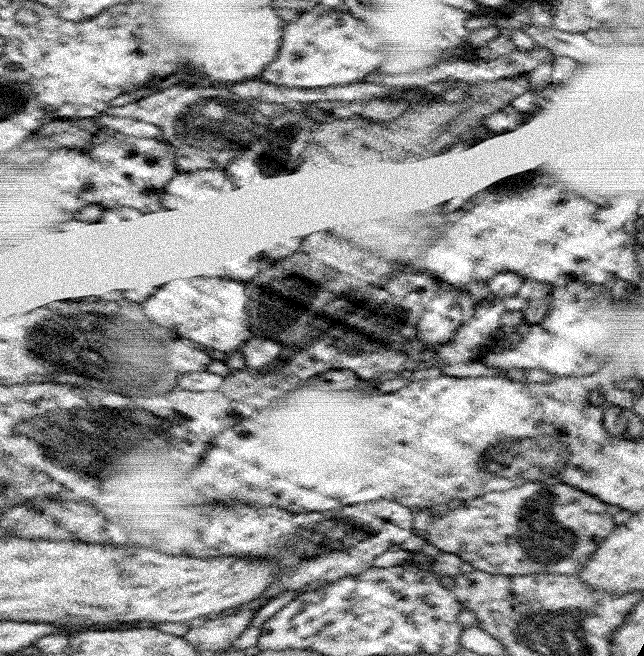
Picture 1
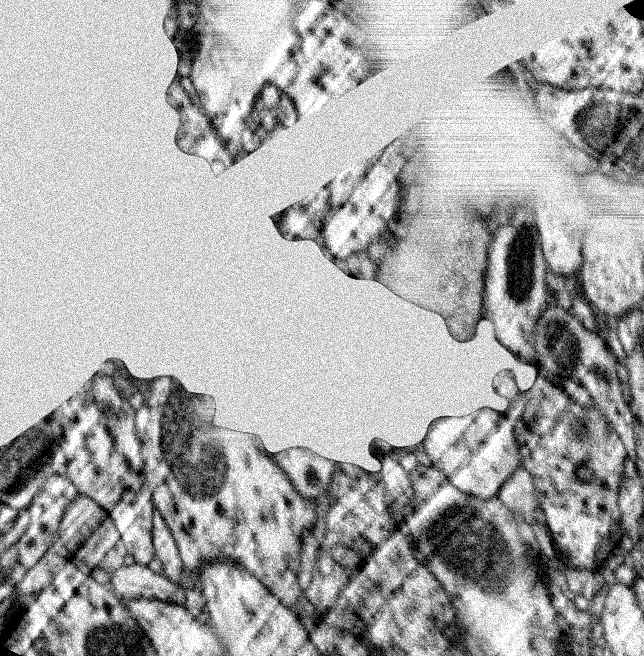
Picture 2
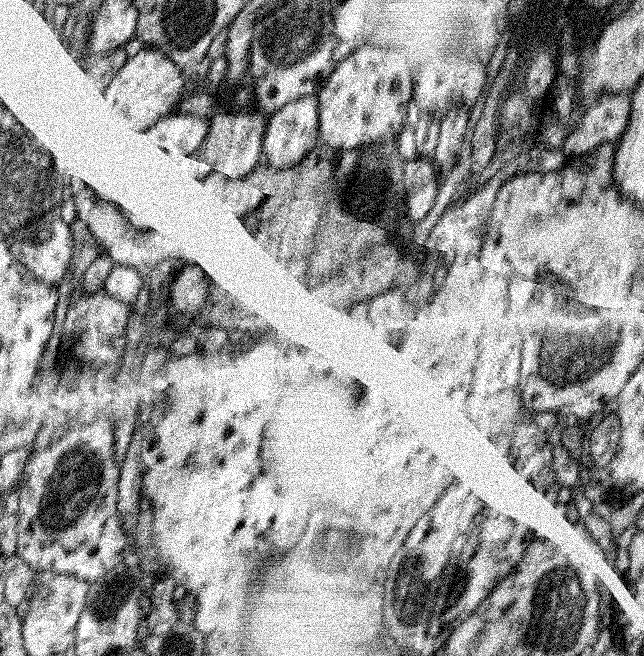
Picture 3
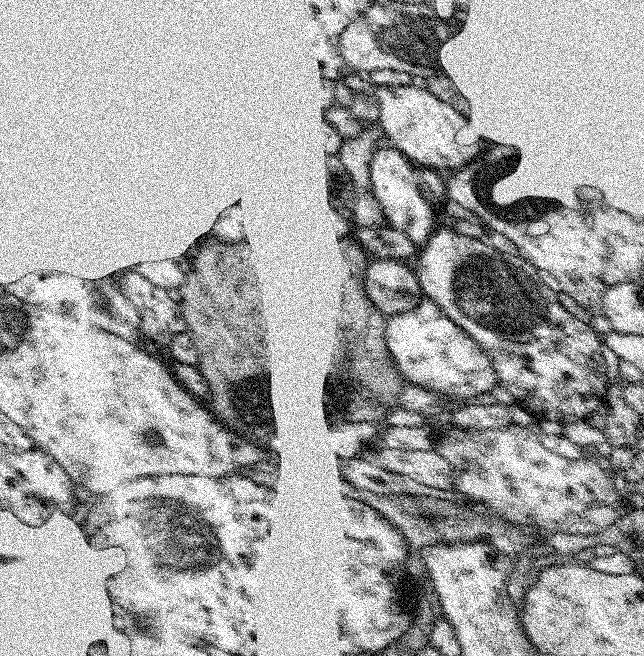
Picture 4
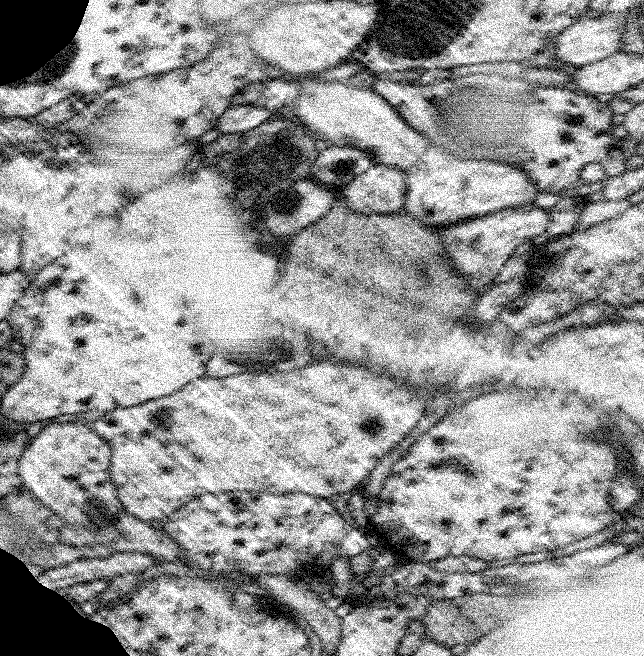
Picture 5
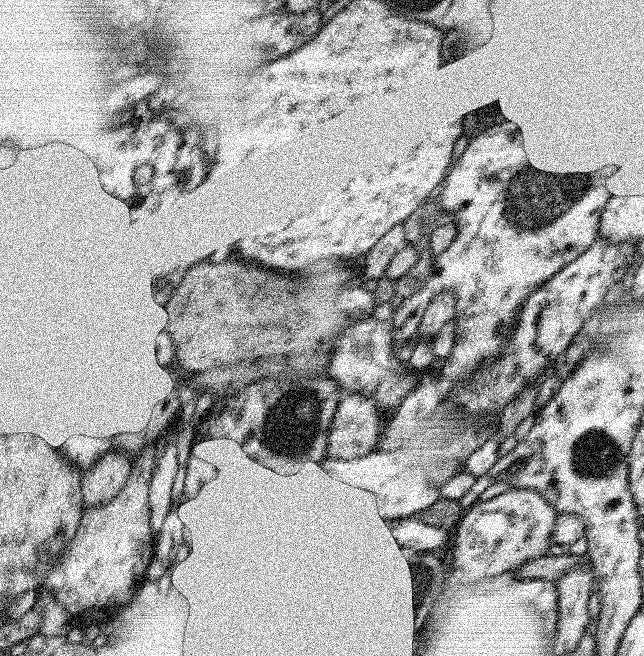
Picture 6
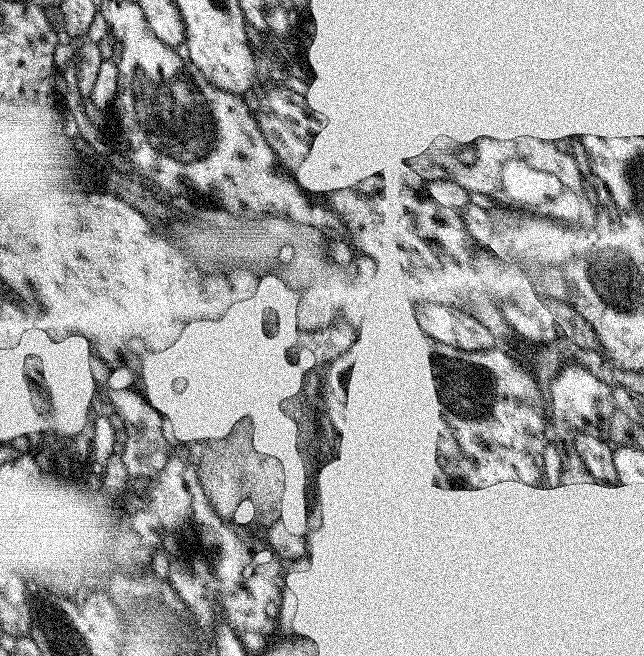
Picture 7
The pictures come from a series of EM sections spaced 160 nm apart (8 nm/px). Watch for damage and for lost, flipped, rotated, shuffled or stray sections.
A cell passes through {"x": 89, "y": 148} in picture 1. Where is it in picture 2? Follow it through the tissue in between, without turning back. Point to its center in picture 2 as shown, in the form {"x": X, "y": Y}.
{"x": 574, "y": 457}

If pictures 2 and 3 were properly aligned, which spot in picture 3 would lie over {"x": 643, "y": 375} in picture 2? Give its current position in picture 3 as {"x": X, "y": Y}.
{"x": 213, "y": 6}

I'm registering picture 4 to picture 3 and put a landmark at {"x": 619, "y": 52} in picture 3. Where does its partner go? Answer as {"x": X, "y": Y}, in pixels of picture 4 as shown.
{"x": 497, "y": 634}

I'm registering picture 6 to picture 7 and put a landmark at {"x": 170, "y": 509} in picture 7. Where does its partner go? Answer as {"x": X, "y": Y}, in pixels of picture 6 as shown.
{"x": 125, "y": 183}

